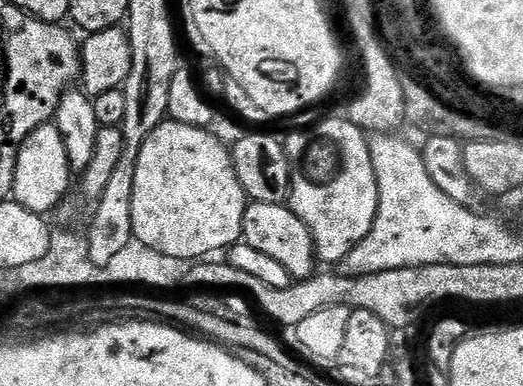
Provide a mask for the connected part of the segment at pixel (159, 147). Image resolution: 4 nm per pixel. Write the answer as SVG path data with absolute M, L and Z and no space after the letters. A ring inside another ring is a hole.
M165 121L146 137L138 153L138 169L134 173L134 197L132 198L132 234L142 245L166 253L166 257L178 257L200 261L212 257L215 251L227 252L242 239L242 217L246 196L234 173L232 152L211 130Z

